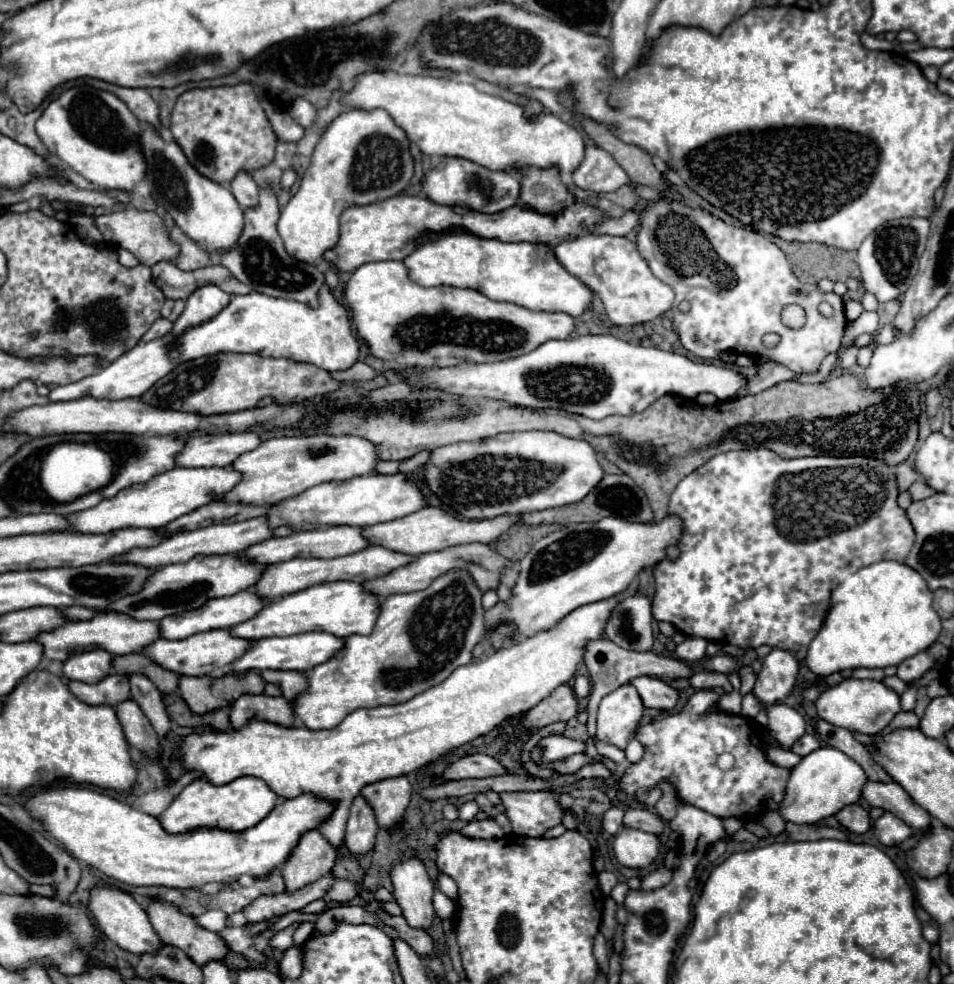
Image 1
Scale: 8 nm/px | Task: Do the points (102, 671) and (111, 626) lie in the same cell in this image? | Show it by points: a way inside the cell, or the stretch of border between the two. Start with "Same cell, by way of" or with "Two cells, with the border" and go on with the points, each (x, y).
Two cells, with the border (61, 664), (66, 662), (67, 658), (71, 657), (71, 654), (85, 653), (87, 650), (103, 649), (113, 656)

